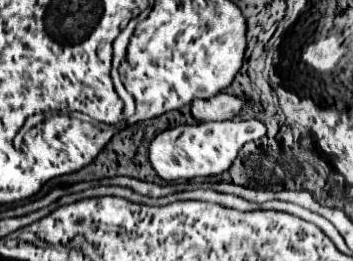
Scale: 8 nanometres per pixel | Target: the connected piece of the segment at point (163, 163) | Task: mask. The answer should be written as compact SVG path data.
M223 120L223 122L203 122L203 124L185 124L164 130L156 135L149 147L149 160L155 168L155 172L169 182L175 180L191 180L199 176L213 176L225 172L233 160L237 158L243 144L249 140L263 138L267 134L267 128L261 120Z

